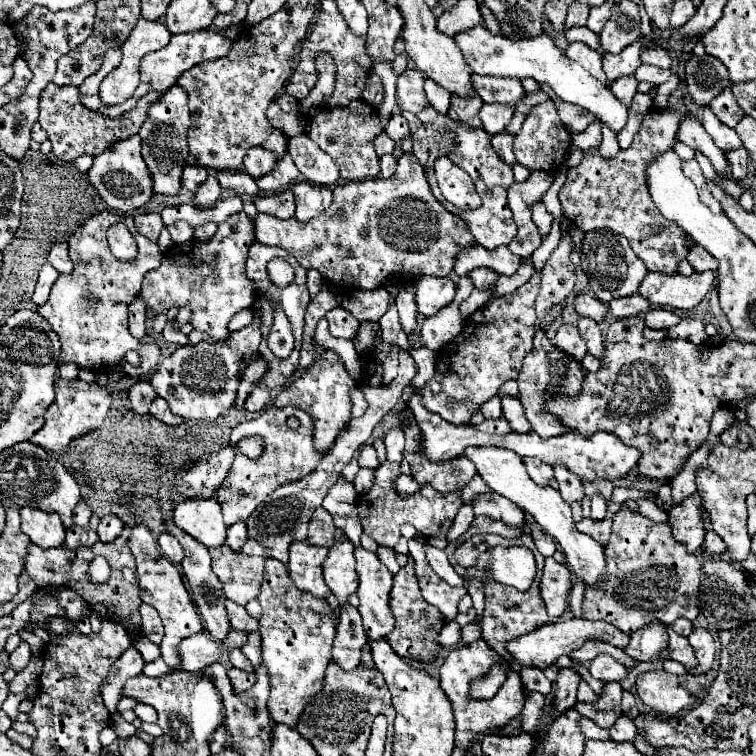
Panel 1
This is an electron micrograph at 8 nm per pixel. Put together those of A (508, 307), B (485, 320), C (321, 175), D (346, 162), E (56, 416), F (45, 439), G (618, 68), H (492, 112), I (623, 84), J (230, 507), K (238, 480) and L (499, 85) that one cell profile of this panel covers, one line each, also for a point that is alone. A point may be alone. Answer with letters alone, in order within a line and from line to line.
A B
C
D
E F
G
H
I
J K
L

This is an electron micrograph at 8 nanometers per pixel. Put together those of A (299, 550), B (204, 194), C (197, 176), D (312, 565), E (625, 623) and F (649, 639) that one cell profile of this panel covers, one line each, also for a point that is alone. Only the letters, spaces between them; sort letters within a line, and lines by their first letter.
A D
B
C
E
F

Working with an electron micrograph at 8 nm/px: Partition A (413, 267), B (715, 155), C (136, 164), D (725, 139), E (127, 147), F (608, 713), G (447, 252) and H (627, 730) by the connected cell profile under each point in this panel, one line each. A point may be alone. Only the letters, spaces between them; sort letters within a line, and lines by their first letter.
A G
B
C E
D
F
H

